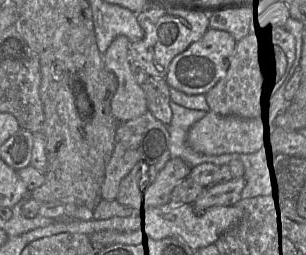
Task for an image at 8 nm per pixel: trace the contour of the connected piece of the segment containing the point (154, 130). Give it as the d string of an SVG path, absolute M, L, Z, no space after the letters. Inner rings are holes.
M149 110L135 119L120 122L116 128L114 149L105 169L101 199L115 200L121 181L137 163L146 161L162 170L171 158L168 126L156 119Z

